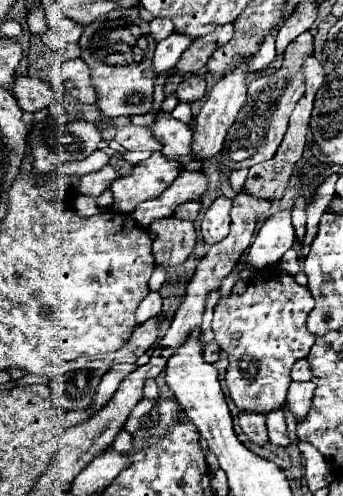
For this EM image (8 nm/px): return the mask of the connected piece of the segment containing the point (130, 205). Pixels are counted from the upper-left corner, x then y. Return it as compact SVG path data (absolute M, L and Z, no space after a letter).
M153 153L147 161L135 165L129 175L117 177L111 183L113 207L121 213L131 213L139 203L159 197L179 173L179 161Z

